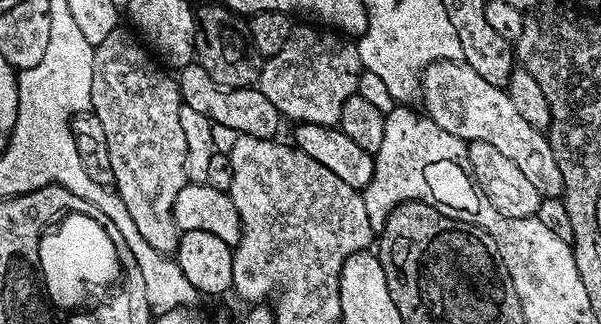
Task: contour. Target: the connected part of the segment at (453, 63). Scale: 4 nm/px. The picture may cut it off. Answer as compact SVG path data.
M439 60L422 73L423 109L442 130L450 130L465 142L477 140L490 142L490 146L498 146L526 178L538 190L541 197L560 198L563 194L561 171L551 149L547 135L543 131L530 126L530 123L518 114L517 109L501 85L486 82L478 70L471 68L459 60Z

